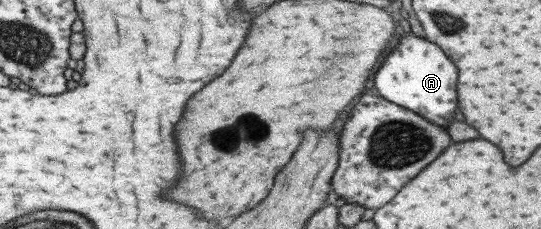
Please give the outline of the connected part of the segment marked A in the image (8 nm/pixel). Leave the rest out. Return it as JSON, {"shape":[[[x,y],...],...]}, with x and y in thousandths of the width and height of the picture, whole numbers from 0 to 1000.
{"shape":[[[749,144],[734,166],[734,192],[704,262],[701,297],[689,323],[689,376],[697,410],[708,419],[712,437],[782,515],[793,515],[793,533],[823,559],[845,472],[841,341],[845,341],[841,288],[823,253],[823,236],[804,192],[763,144]]]}

